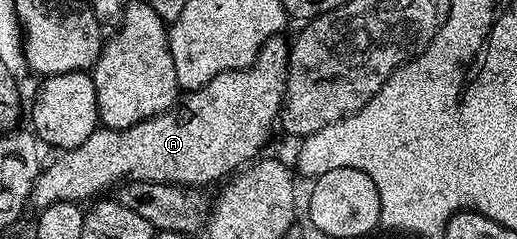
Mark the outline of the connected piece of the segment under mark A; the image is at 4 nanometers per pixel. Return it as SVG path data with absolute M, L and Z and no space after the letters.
M279 36L268 38L255 57L255 63L243 70L226 70L213 76L213 80L206 82L201 89L190 91L186 95L187 99L184 97L170 112L158 114L124 130L97 128L89 140L85 140L85 144L77 144L77 148L62 151L55 156L59 158L40 169L35 186L31 189L30 205L40 211L58 202L83 204L86 198L98 199L102 195L99 193L110 186L115 188L128 182L169 182L176 186L203 188L206 182L218 183L234 175L260 153L258 150L266 144L271 134L271 125L274 122L276 125L285 105L289 46L281 39Z

